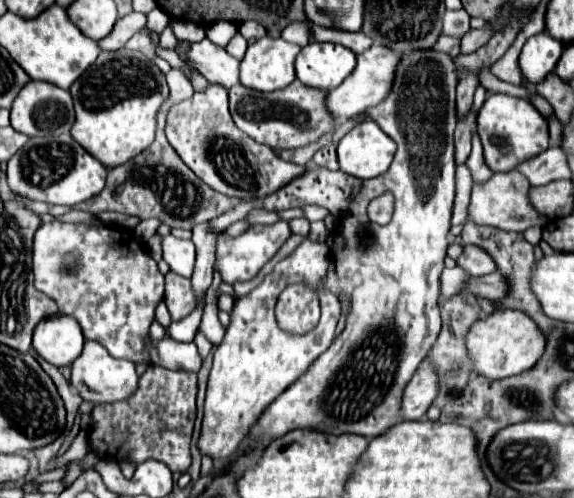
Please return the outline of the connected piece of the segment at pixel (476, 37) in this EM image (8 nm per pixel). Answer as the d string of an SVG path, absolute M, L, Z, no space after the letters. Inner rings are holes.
M485 26L483 30L469 30L463 38L461 38L461 54L471 54L475 50L479 50L483 44L487 44L487 40L493 36L495 32L489 30L489 26Z

